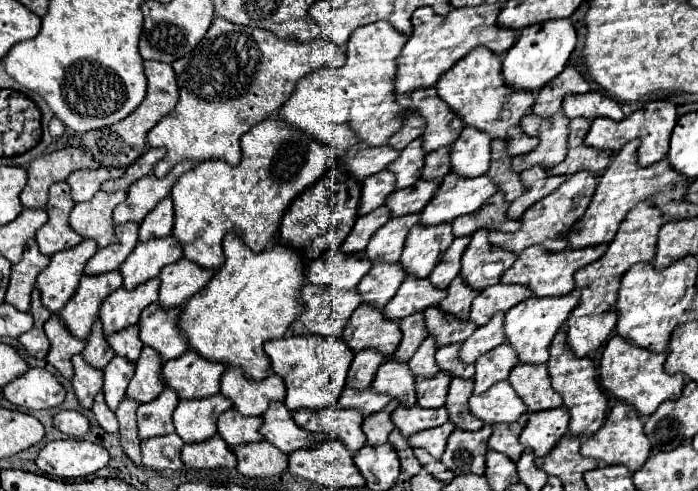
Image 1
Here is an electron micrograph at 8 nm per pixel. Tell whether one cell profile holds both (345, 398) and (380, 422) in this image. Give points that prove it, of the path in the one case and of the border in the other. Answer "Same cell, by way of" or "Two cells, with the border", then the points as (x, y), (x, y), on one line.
Two cells, with the border (365, 417), (371, 416), (372, 414), (375, 414), (376, 412), (380, 412), (380, 410), (383, 410), (391, 402), (391, 399)

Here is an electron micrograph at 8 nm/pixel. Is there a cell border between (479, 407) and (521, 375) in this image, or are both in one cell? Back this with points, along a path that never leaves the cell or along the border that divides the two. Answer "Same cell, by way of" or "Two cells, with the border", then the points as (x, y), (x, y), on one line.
Two cells, with the border (507, 381), (512, 385), (512, 388), (516, 391), (516, 394), (520, 396), (522, 402), (524, 402), (525, 409), (527, 409), (527, 413)

